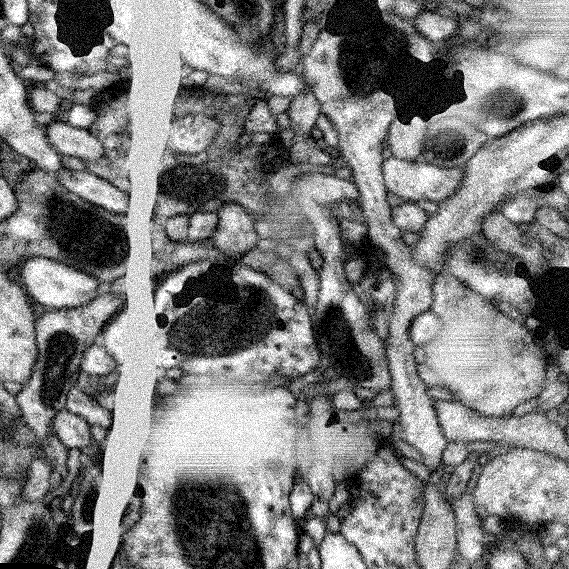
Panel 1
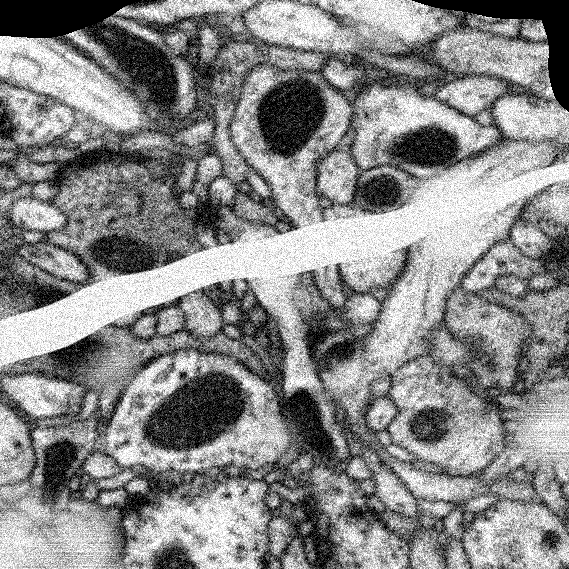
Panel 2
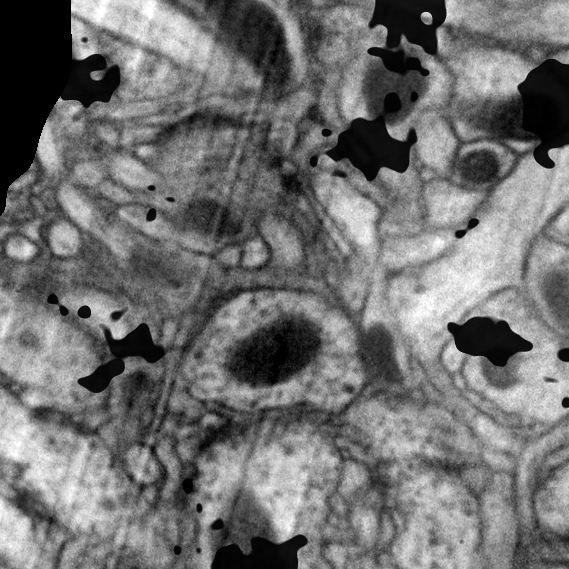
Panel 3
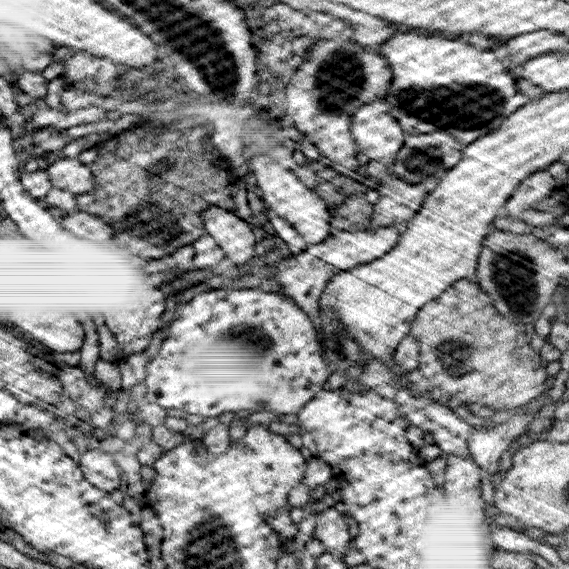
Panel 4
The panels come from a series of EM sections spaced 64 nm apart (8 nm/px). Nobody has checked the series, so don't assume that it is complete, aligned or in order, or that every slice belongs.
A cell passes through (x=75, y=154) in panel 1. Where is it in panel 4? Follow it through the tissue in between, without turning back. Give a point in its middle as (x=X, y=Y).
(x=69, y=175)

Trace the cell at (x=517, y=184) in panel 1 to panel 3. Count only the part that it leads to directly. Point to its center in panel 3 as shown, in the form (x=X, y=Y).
(x=487, y=254)

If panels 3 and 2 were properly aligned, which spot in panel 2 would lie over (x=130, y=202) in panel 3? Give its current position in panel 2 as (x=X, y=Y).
(x=31, y=241)

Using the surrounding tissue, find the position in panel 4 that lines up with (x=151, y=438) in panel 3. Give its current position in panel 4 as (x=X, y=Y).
(x=111, y=445)

